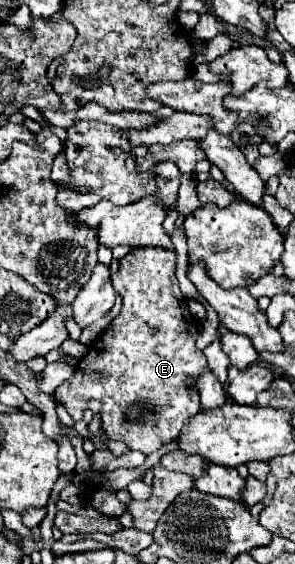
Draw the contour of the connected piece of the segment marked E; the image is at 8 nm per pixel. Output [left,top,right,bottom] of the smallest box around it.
[60,247,208,455]

